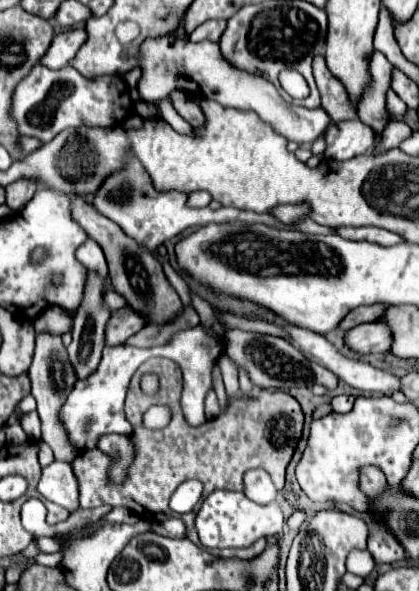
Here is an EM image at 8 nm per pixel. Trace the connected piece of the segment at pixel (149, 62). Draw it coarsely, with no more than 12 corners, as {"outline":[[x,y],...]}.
{"outline":[[145,39],[137,89],[175,89],[255,111],[297,145],[321,139],[325,109],[287,103],[261,75],[225,63],[217,43]]}

